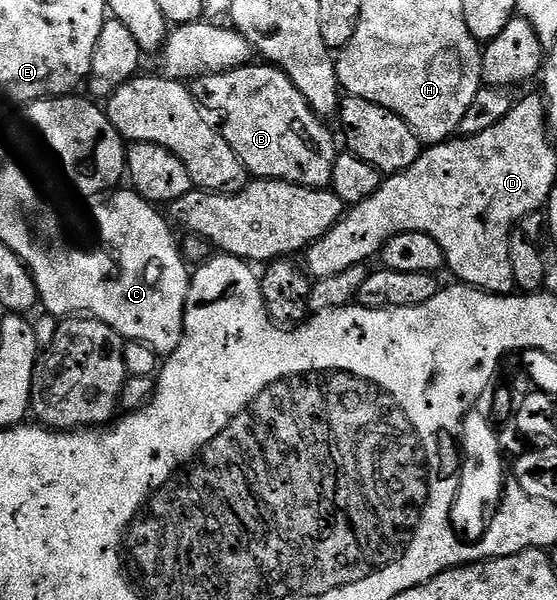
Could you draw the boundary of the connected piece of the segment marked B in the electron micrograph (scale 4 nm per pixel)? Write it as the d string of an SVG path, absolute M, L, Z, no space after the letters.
M245 65L235 67L233 71L227 71L224 75L211 75L210 77L198 77L191 80L190 90L192 96L196 98L196 104L200 106L200 110L207 113L214 120L215 126L220 132L220 136L230 145L230 149L234 149L234 153L242 161L242 165L248 170L249 176L257 179L281 179L287 183L294 185L302 185L303 187L322 187L331 188L332 178L334 177L334 161L338 154L338 139L332 131L327 127L325 120L321 116L314 114L310 109L307 99L302 97L302 93L298 93L298 89L290 81L290 77L286 77L286 73L282 73L278 68L271 65L260 65L264 67L252 67L253 65Z

